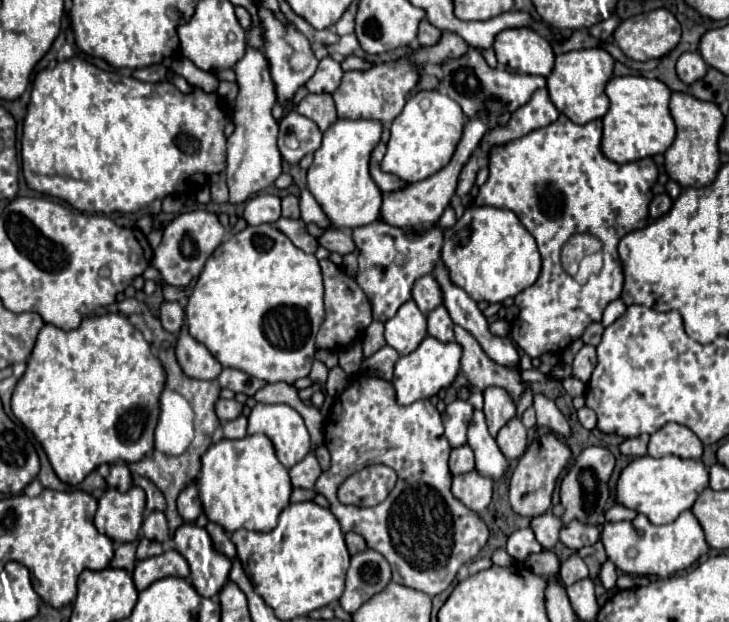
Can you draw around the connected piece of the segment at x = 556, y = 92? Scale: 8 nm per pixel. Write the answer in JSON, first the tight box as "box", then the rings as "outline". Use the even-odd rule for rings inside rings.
{"box":[547,49,613,123],"outline":[[[581,49],[555,57],[553,71],[547,77],[547,91],[559,113],[567,115],[573,123],[589,123],[601,119],[609,109],[605,85],[613,75],[613,57],[605,49]]]}

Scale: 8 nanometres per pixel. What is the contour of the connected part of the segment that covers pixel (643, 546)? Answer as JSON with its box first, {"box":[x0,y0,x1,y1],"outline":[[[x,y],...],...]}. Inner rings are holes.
{"box":[601,511,709,577],"outline":[[[683,511],[673,523],[667,523],[667,525],[653,525],[645,515],[637,515],[631,521],[605,523],[601,531],[601,539],[605,545],[607,557],[615,563],[619,571],[629,573],[629,575],[669,577],[677,571],[691,567],[695,561],[699,561],[701,555],[709,551],[703,529],[691,511]],[[631,547],[637,549],[635,557],[627,555]]]}

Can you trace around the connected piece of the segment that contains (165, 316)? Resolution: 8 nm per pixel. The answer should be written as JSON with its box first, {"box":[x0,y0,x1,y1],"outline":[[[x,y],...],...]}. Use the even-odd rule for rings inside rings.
{"box":[161,303,185,335],"outline":[[[163,303],[161,305],[161,323],[163,327],[173,333],[173,335],[179,335],[181,333],[181,327],[185,325],[185,311],[179,303]]]}

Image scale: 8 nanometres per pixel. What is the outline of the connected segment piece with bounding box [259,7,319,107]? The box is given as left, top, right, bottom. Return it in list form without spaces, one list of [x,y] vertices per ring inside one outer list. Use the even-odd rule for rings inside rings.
[[[259,7],[259,17],[263,23],[263,35],[265,35],[265,57],[267,57],[269,67],[271,67],[271,77],[273,77],[273,83],[277,89],[277,97],[279,97],[279,103],[283,107],[287,107],[287,105],[291,105],[295,91],[315,73],[319,61],[315,59],[305,35],[299,33],[293,25],[279,23],[275,19],[275,15],[271,15],[271,11],[267,11],[263,7]]]

